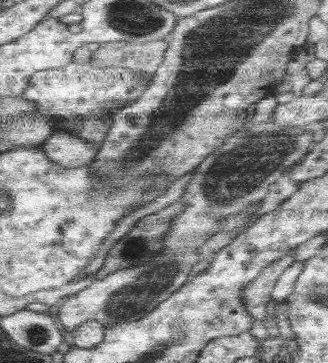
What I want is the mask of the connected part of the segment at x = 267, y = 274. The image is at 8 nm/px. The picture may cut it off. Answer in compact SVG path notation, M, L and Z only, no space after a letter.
M292 250L290 254L272 262L270 266L260 272L260 276L254 282L250 282L248 286L243 287L241 298L255 323L263 322L267 318L267 305L272 305L274 301L270 293L272 293L272 289L281 274L296 261L293 256L294 252L295 250Z

